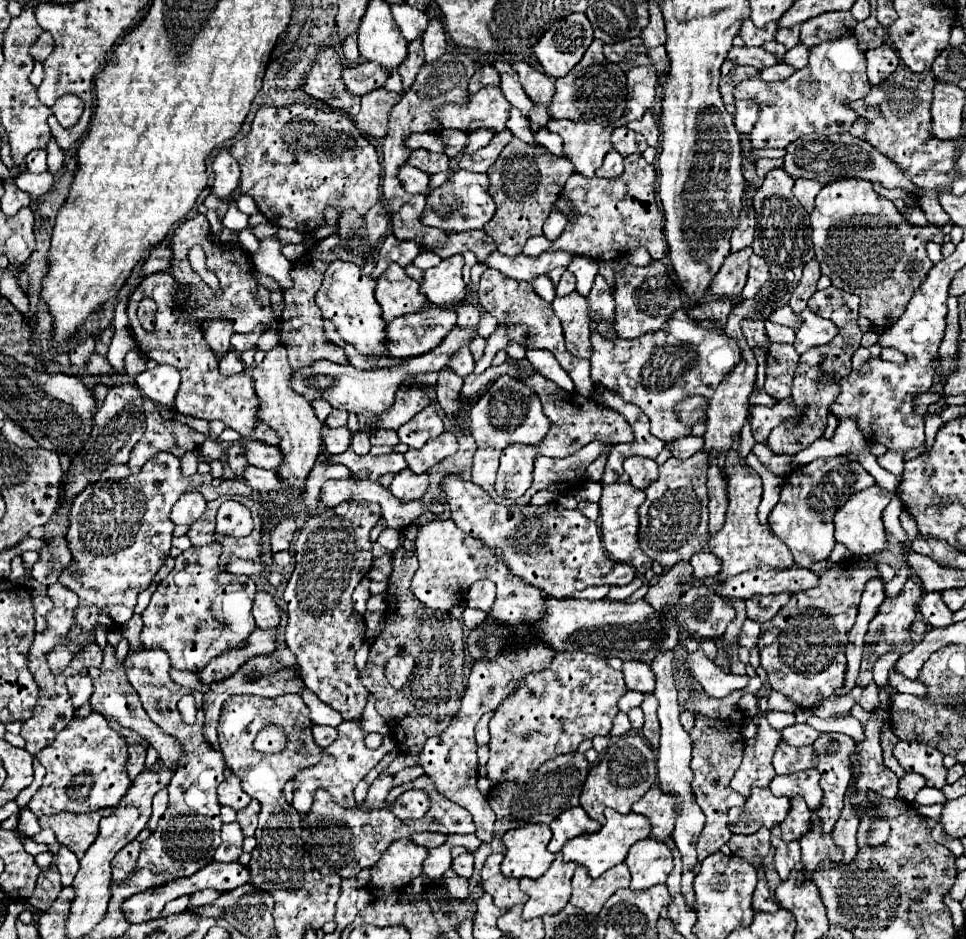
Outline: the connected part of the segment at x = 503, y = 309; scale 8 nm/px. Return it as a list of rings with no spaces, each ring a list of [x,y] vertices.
[[[488,268],[482,278],[480,278],[480,284],[478,284],[478,300],[480,300],[480,306],[490,312],[494,318],[498,318],[498,328],[496,332],[486,340],[486,350],[484,350],[484,356],[476,362],[476,368],[474,368],[474,374],[482,374],[486,368],[490,368],[490,362],[494,358],[494,354],[498,350],[504,350],[506,344],[510,340],[518,340],[518,344],[522,344],[524,348],[542,348],[542,350],[550,350],[556,360],[560,362],[560,366],[568,372],[568,376],[574,380],[576,384],[576,392],[578,394],[584,394],[584,396],[590,396],[592,390],[594,390],[594,382],[590,378],[590,360],[582,360],[582,358],[576,358],[572,354],[566,352],[564,348],[564,334],[562,334],[562,326],[560,326],[560,320],[558,316],[552,312],[552,306],[546,304],[546,300],[542,300],[530,282],[518,282],[514,278],[508,278],[508,276],[502,276],[502,272],[498,270],[492,270]]]

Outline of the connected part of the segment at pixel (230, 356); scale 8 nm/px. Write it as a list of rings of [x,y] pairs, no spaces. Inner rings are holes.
[[[228,350],[226,354],[220,356],[220,372],[230,376],[230,374],[238,374],[244,370],[244,362],[240,360],[240,356],[234,350]]]

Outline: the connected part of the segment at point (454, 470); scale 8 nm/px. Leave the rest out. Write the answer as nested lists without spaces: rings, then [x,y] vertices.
[[[462,432],[460,438],[458,438],[458,452],[454,456],[448,456],[444,458],[440,464],[436,464],[434,468],[428,470],[430,474],[430,490],[428,494],[436,494],[438,496],[438,490],[436,486],[440,484],[440,480],[446,476],[446,474],[462,474],[466,476],[466,480],[470,480],[470,468],[472,468],[472,456],[474,456],[474,450],[476,450],[476,442],[474,442],[474,436],[470,432]]]

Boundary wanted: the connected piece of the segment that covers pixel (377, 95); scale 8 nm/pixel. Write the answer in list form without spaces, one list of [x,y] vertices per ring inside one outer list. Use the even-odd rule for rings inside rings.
[[[386,88],[372,90],[362,96],[362,108],[358,116],[354,118],[356,128],[362,134],[382,138],[386,136],[386,122],[388,122],[388,112],[390,108],[400,100],[400,94],[388,92]]]

